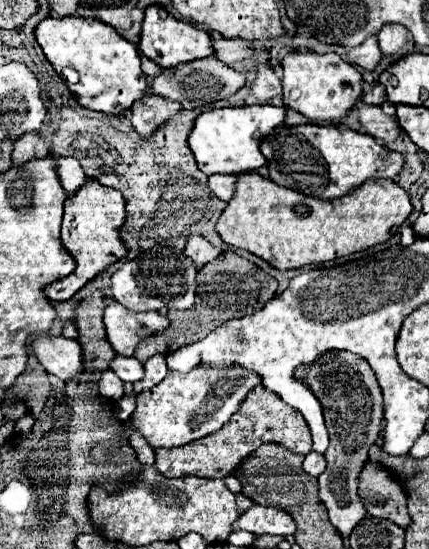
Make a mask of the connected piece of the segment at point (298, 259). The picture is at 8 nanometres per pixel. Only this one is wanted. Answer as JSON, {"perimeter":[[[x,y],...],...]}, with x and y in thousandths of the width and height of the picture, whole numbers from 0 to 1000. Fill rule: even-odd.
{"perimeter":[[[571,313],[552,317],[548,353],[515,386],[501,419],[529,444],[566,452],[650,492],[674,492],[767,477],[888,444],[925,423],[958,383],[953,353],[902,324],[860,328],[786,364],[744,364],[646,339],[599,313]]]}

